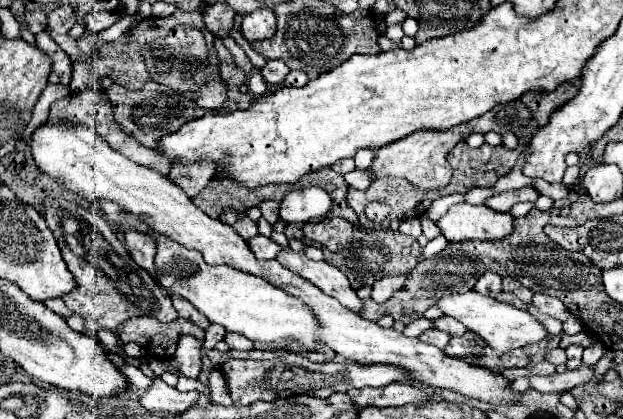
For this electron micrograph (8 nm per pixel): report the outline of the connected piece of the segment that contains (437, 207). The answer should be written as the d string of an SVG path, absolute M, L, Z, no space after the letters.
M462 193L444 195L444 197L436 199L436 201L432 201L430 209L426 211L426 217L428 217L428 219L432 219L432 221L436 221L440 215L444 215L444 213L450 209L450 205L454 205L454 203L460 203L460 201L464 201L464 195L462 195Z

